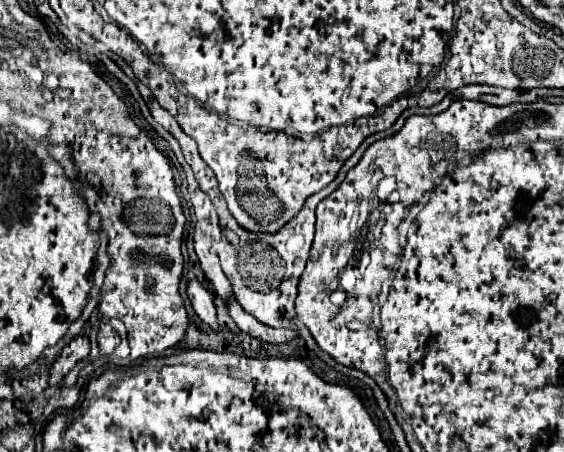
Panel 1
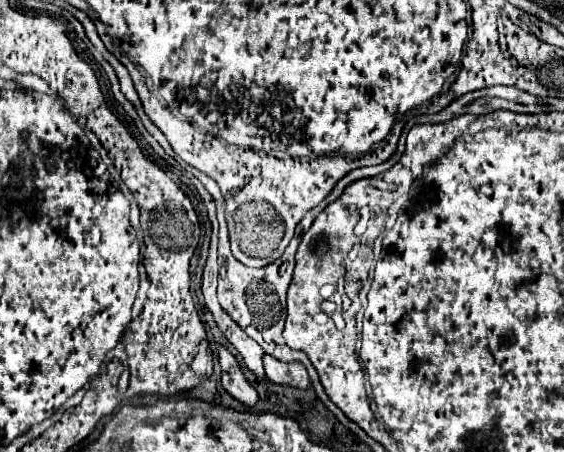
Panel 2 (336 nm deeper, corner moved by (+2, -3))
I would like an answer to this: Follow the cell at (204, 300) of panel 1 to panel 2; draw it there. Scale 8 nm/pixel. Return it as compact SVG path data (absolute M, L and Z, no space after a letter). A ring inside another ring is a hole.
M219 346L217 354L219 354L219 364L221 364L221 384L223 384L223 388L233 398L241 400L245 406L255 406L255 402L259 400L257 390L245 380L235 356L225 346Z

